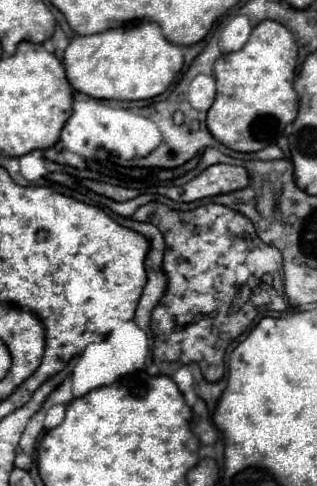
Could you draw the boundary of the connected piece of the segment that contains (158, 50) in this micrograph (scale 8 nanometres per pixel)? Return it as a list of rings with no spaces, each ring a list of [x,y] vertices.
[[[152,21],[118,27],[96,35],[76,35],[64,51],[64,67],[70,85],[94,99],[152,99],[164,93],[184,65],[178,45],[164,39]]]

